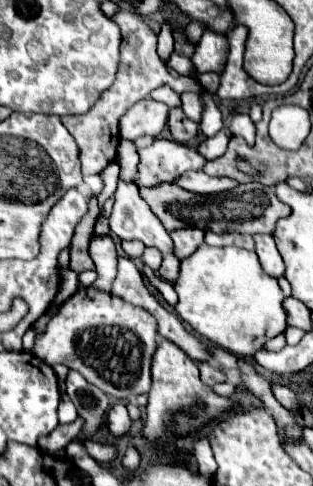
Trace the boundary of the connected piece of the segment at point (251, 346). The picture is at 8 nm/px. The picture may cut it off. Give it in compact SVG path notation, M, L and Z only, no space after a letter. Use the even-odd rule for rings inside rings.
M203 243L193 255L189 255L181 261L181 277L173 283L173 287L179 295L179 303L175 305L179 317L183 321L187 321L195 331L205 335L219 347L235 353L237 357L247 357L247 359L253 357L253 353L267 339L271 339L277 333L283 333L287 329L287 321L285 321L287 315L281 305L285 295L283 295L277 279L267 275L261 269L255 251L245 251L239 247L211 247L211 245Z

